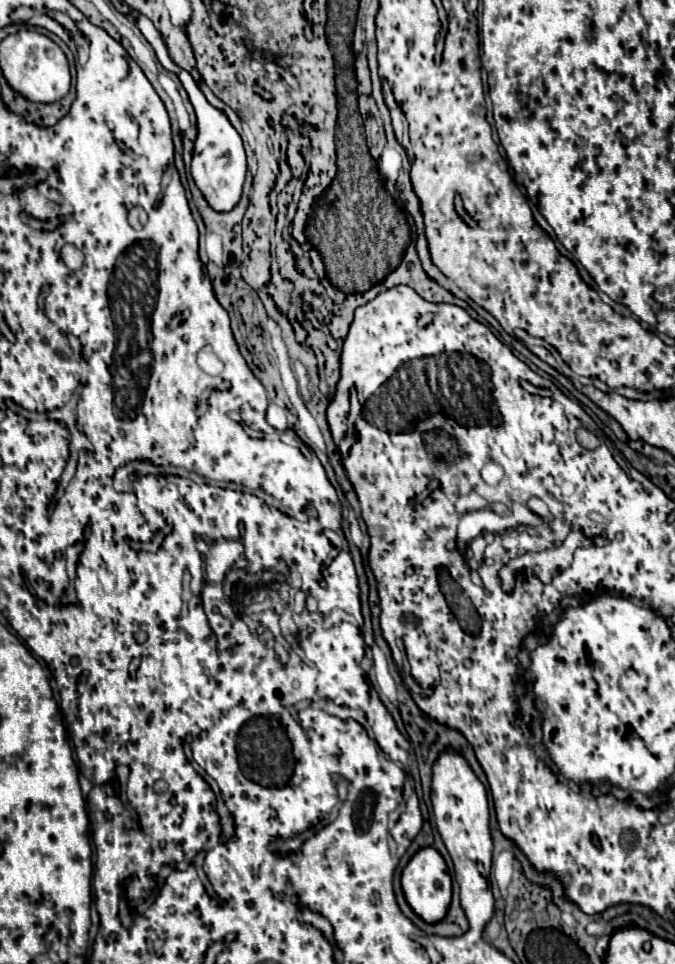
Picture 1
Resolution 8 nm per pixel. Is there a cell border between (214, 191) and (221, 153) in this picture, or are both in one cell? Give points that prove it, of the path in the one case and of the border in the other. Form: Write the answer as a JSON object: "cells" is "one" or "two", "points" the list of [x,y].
{"cells":"one","points":[[210,157]]}

